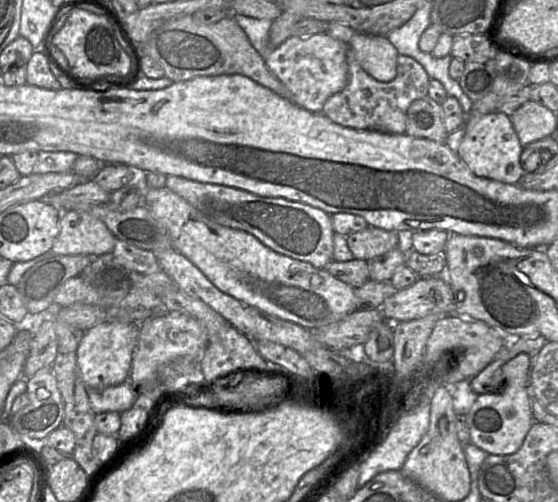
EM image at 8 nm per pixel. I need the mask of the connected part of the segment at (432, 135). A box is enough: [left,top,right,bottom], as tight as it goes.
[405,95,448,143]

